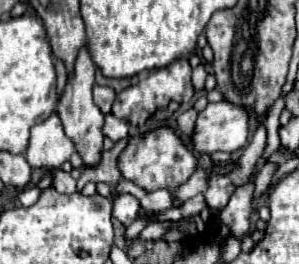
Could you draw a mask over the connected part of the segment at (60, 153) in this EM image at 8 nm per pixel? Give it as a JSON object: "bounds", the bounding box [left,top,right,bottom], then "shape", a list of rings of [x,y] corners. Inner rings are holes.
{"bounds":[27,115,75,171],"shape":[[[51,115],[43,123],[31,127],[31,139],[27,147],[27,161],[35,169],[53,171],[59,169],[65,161],[69,161],[75,147],[71,147],[71,139],[63,135],[63,125],[57,115]]]}

